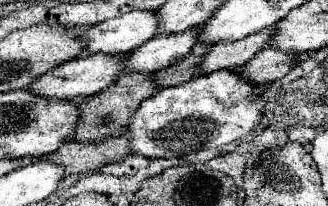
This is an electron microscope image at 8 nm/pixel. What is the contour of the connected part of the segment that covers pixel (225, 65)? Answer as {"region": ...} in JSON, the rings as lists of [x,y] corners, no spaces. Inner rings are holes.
{"region":[[[261,30],[259,34],[251,34],[251,38],[241,38],[239,42],[219,42],[205,52],[199,74],[211,74],[217,70],[239,70],[249,58],[253,58],[259,50],[265,48],[271,30]]]}

